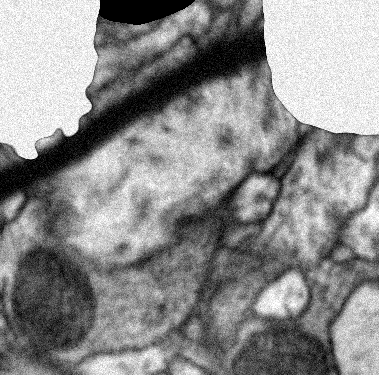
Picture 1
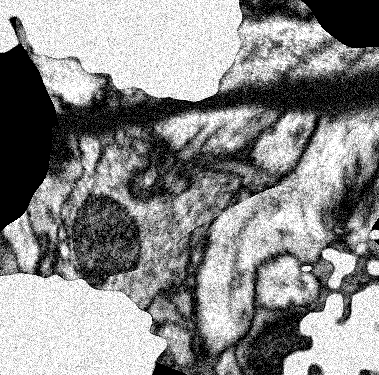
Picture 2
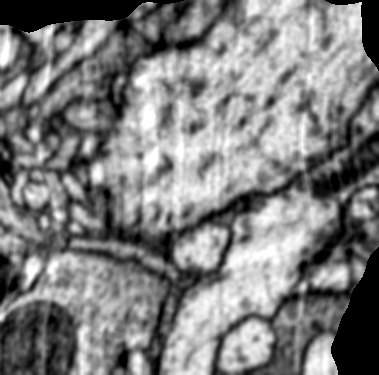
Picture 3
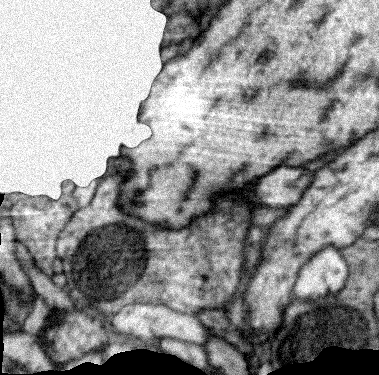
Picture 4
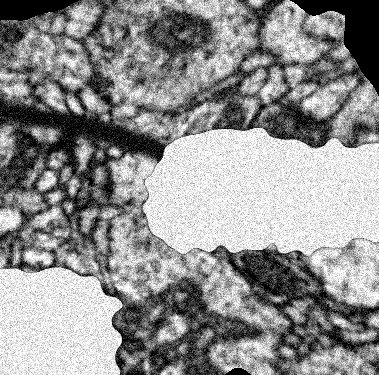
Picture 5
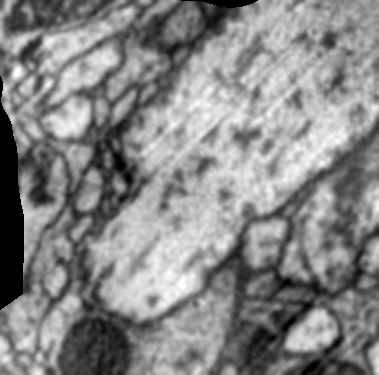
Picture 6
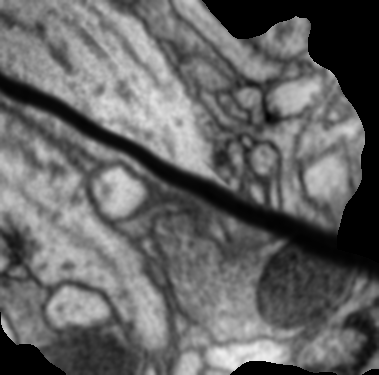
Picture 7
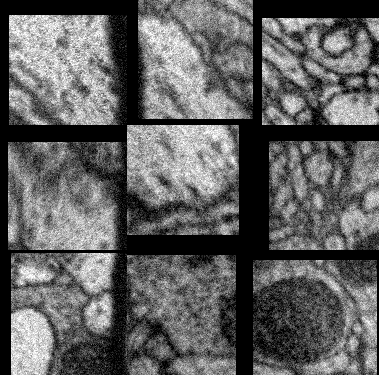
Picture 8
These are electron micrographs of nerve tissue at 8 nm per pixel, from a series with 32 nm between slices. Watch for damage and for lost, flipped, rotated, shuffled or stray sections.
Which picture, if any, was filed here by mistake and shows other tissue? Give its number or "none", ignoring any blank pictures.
5

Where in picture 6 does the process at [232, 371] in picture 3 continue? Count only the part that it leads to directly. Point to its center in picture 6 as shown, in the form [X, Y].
[317, 331]

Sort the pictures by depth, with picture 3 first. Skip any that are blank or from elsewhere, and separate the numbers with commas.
3, 8, 2, 7, 4, 1, 6

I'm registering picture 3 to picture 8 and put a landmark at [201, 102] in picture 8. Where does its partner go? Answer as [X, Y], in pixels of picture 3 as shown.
[134, 139]

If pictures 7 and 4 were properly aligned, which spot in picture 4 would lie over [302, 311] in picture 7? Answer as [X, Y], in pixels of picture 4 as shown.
[103, 292]

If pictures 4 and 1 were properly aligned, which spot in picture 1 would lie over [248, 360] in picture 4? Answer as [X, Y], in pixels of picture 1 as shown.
[204, 373]

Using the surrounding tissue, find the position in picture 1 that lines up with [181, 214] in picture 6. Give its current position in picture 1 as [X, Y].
[161, 153]

